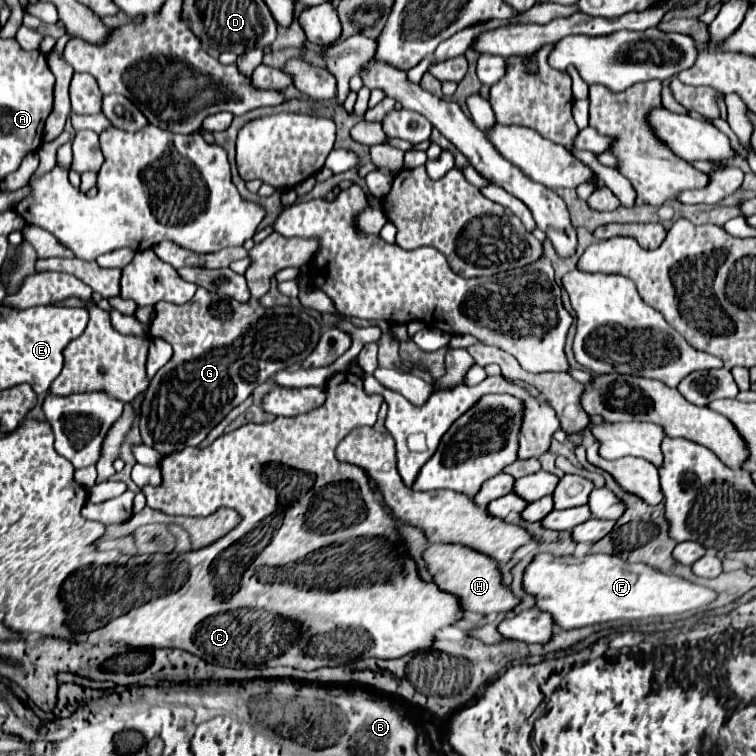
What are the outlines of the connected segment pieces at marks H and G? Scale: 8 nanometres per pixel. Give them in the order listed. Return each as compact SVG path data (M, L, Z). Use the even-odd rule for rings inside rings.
M445 543L445 545L427 545L427 549L423 551L423 561L437 587L441 587L441 591L445 593L453 593L461 601L463 611L473 611L479 615L495 615L511 611L519 603L519 599L509 591L509 587L503 587L499 567L487 555L481 555L461 545Z
M271 233L249 251L251 265L244 274L251 294L247 303L213 295L199 287L195 297L185 305L165 301L155 305L149 337L167 341L173 347L173 357L155 373L141 403L139 429L145 445L157 449L161 455L199 445L257 385L271 379L277 371L301 363L315 349L321 325L303 307L281 305L267 309L259 303L277 271L307 263L313 249L317 249L317 241L287 239Z

